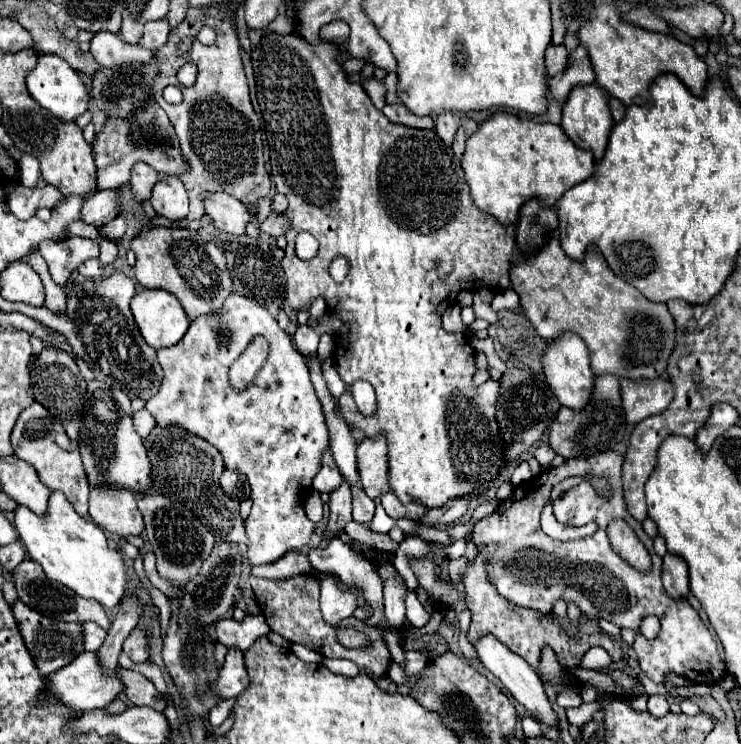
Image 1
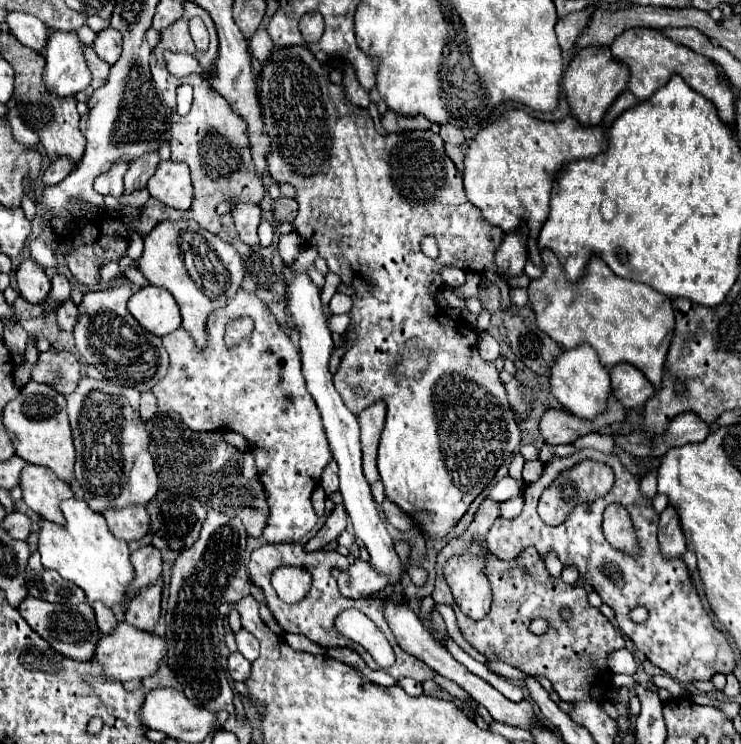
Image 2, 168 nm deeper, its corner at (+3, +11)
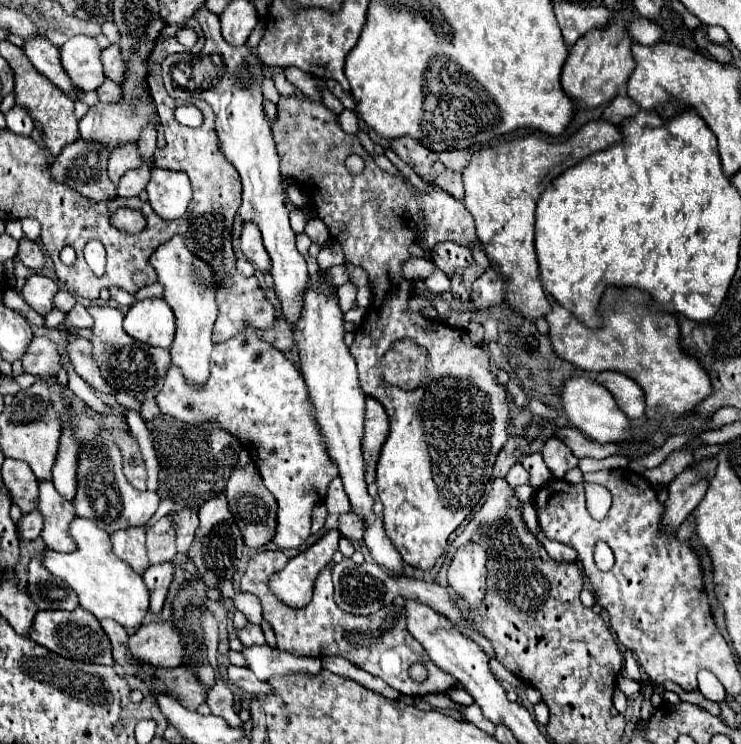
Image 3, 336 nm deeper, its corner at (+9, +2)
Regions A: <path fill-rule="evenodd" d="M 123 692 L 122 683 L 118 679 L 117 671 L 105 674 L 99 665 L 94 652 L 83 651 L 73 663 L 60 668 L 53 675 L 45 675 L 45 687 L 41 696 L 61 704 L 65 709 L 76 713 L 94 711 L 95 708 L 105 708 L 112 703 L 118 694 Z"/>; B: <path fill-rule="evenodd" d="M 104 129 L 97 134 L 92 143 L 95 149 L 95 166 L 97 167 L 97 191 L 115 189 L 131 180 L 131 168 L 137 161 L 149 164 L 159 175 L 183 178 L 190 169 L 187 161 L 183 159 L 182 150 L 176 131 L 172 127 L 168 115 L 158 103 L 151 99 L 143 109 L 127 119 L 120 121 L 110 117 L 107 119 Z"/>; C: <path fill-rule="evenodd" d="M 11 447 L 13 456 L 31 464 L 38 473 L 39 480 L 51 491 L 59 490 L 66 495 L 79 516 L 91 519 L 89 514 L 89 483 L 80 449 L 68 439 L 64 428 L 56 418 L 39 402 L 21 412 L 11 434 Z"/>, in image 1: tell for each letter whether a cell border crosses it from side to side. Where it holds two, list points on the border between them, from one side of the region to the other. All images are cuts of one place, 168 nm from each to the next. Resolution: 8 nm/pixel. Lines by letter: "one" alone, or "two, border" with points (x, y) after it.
A: one
B: one
C: one

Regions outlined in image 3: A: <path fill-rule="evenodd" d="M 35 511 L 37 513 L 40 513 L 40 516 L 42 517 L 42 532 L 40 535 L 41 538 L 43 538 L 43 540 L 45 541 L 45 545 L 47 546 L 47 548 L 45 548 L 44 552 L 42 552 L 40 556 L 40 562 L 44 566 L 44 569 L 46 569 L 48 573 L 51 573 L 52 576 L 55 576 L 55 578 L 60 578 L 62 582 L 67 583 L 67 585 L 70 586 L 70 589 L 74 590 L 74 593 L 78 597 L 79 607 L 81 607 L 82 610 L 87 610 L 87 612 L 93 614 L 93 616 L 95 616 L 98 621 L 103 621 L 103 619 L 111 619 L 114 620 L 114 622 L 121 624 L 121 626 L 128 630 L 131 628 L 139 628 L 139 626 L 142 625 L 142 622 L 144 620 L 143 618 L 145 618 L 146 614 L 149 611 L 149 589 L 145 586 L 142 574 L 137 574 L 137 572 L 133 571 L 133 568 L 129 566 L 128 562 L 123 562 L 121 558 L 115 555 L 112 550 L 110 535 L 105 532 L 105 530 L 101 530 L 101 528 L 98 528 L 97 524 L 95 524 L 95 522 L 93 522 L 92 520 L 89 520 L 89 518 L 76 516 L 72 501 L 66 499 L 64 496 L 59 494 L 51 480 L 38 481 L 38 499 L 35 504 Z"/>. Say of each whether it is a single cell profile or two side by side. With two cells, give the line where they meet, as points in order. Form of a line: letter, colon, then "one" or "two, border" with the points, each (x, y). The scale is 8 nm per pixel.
A: two, border (76, 516), (67, 527), (67, 533), (72, 539), (75, 548), (68, 552), (47, 548)

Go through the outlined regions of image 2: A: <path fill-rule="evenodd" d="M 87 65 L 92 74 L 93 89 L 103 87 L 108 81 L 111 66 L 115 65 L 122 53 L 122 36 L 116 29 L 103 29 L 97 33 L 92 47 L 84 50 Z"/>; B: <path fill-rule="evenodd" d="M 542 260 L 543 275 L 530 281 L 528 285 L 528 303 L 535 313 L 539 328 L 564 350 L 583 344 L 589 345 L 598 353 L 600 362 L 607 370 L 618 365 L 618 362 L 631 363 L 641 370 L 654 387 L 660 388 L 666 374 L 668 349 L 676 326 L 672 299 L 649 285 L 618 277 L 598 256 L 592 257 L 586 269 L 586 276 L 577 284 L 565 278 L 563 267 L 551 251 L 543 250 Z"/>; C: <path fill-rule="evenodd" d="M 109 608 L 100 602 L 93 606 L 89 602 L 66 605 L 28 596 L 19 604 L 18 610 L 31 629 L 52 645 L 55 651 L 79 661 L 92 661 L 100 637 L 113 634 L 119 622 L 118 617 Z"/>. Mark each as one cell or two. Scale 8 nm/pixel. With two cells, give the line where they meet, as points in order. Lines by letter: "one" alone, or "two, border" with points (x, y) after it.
A: two, border (92, 47), (99, 57), (112, 65)
B: one
C: two, border (92, 606), (97, 626), (103, 635)

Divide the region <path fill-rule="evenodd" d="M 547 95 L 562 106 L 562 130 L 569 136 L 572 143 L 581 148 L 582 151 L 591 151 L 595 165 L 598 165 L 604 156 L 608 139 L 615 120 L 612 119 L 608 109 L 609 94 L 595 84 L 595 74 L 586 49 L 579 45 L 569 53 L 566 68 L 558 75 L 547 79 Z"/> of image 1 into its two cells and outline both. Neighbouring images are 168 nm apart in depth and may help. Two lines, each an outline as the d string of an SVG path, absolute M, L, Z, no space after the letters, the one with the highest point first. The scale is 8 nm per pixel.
M579 45L569 53L566 68L563 68L558 75L547 79L547 95L563 107L574 88L593 83L595 83L594 69L586 49Z
M595 83L587 86L577 86L572 92L565 106L562 108L561 124L562 130L569 136L572 143L581 148L582 151L591 151L595 165L598 165L604 156L608 144L608 139L615 120L612 119L610 109L608 109L609 94L602 90Z

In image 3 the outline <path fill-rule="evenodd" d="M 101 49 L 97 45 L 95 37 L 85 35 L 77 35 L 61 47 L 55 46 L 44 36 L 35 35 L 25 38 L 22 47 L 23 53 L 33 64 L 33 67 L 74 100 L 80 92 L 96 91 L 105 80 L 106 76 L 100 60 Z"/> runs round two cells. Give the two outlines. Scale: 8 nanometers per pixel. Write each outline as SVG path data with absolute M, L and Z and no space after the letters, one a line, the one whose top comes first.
M35 35L24 39L22 50L38 72L46 76L65 94L70 95L72 99L75 100L78 97L81 91L70 85L69 78L62 70L58 46L55 46L44 36Z
M77 35L59 47L62 70L70 85L81 92L96 91L105 80L100 46L95 37Z

